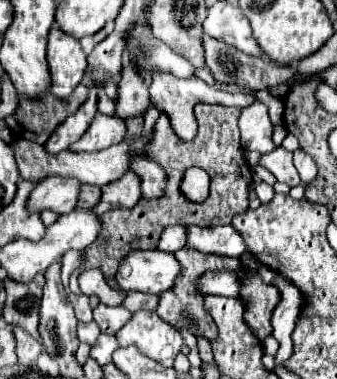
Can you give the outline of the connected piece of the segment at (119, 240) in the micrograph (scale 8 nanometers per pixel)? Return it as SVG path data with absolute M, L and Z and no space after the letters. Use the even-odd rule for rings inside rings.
M197 104L195 118L199 122L199 132L191 142L177 138L173 128L169 126L169 118L165 118L165 114L161 114L155 124L153 142L149 142L145 152L147 152L149 160L155 160L165 170L165 176L167 176L165 194L159 198L153 198L153 200L147 200L141 196L137 206L133 206L129 210L107 210L105 214L101 214L99 216L101 218L101 234L87 248L83 268L101 268L109 286L119 288L113 280L113 274L119 266L121 254L127 254L137 248L146 250L157 246L159 234L169 224L195 224L201 228L207 228L209 224L215 226L217 222L231 224L231 218L235 214L241 214L243 210L247 210L251 168L243 158L243 148L239 142L239 128L237 128L239 114L241 114L241 108ZM191 166L199 166L211 176L211 194L201 204L189 202L179 190L183 172Z

